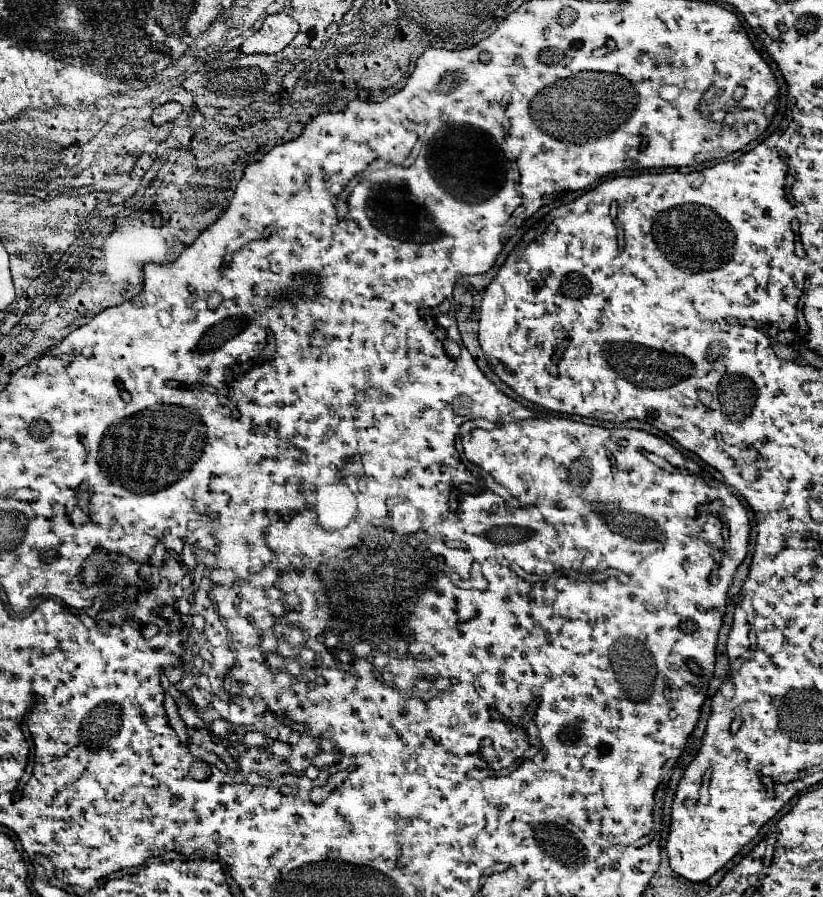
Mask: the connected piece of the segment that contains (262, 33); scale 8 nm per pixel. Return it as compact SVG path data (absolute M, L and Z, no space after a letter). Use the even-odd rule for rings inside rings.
M284 13L268 15L262 25L264 25L262 29L252 33L242 43L242 51L246 55L252 55L252 53L268 53L268 55L278 53L298 33L298 23L290 15L284 15Z

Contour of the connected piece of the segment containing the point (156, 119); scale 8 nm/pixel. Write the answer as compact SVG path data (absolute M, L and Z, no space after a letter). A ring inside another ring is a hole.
M166 103L166 105L158 107L158 109L154 109L154 113L152 113L152 123L154 123L156 127L160 127L160 125L164 125L164 123L168 123L168 121L174 121L180 113L182 113L182 105L180 105L180 103Z

